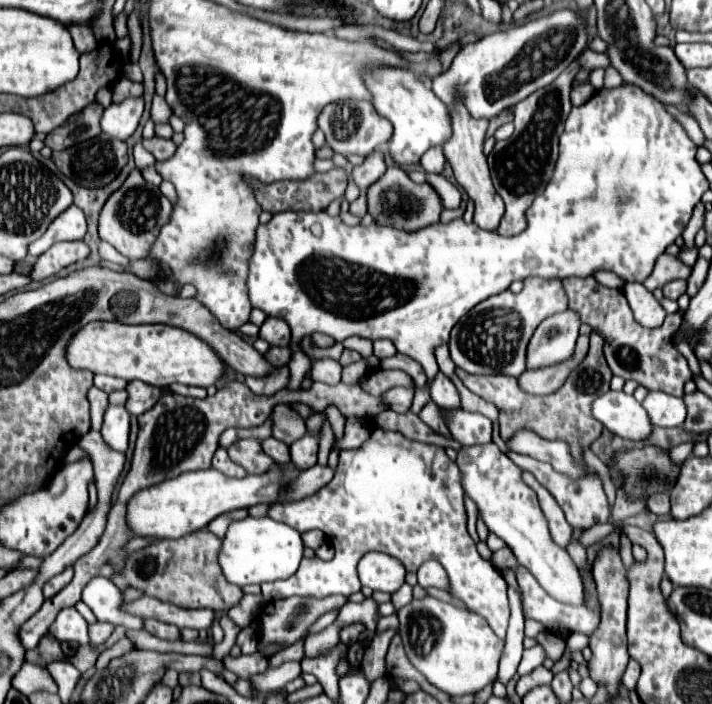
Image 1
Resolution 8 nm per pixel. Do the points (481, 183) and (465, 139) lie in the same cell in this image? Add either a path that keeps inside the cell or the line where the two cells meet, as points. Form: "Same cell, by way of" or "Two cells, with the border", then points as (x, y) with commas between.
Same cell, by way of (471, 161)

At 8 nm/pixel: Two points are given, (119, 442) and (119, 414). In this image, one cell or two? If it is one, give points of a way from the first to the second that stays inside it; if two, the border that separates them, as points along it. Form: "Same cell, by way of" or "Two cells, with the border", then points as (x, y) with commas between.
Same cell, by way of (115, 426)

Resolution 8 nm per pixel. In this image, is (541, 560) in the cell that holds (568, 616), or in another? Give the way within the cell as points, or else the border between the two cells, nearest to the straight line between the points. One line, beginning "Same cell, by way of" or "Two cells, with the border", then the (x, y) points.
Two cells, with the border (519, 562), (532, 573), (536, 581), (554, 599), (562, 603), (569, 603), (571, 606), (582, 604), (584, 590)

